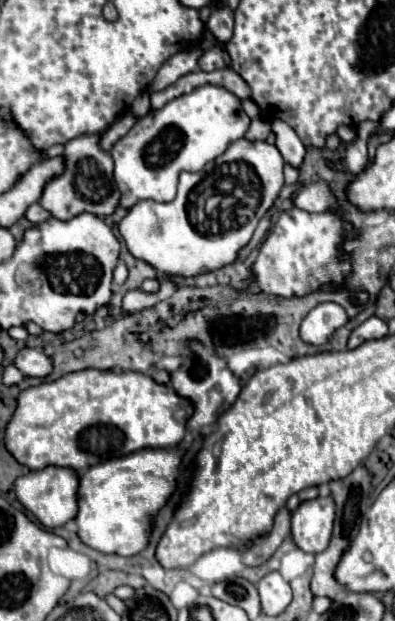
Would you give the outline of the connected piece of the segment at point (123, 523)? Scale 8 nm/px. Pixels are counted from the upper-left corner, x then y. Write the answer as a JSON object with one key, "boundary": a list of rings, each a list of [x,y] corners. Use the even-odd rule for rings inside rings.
{"boundary":[[[138,450],[128,456],[112,458],[90,466],[80,474],[78,484],[78,538],[100,552],[134,556],[148,544],[150,518],[168,502],[176,488],[182,452],[176,450]]]}

